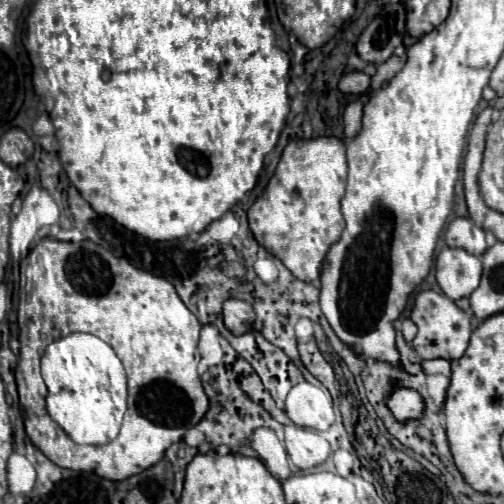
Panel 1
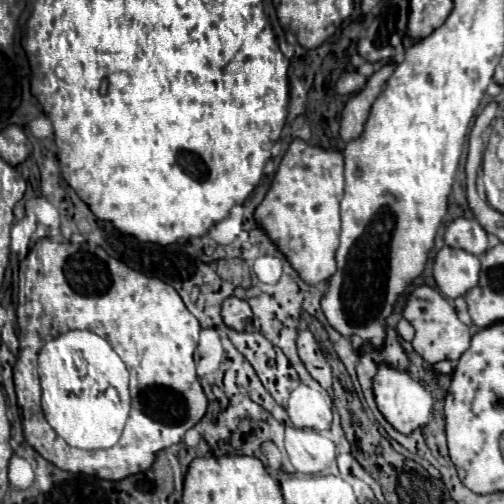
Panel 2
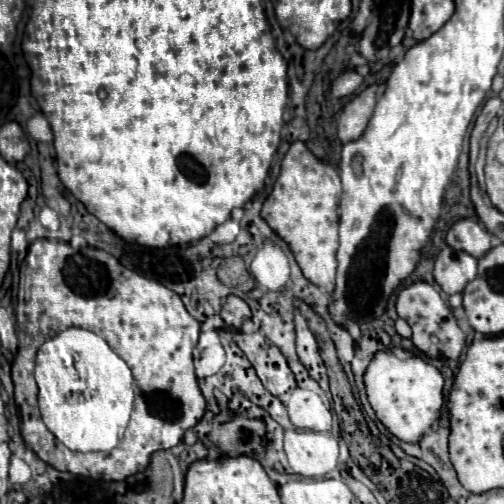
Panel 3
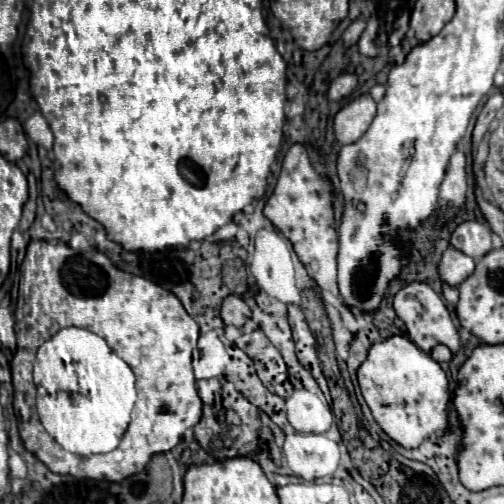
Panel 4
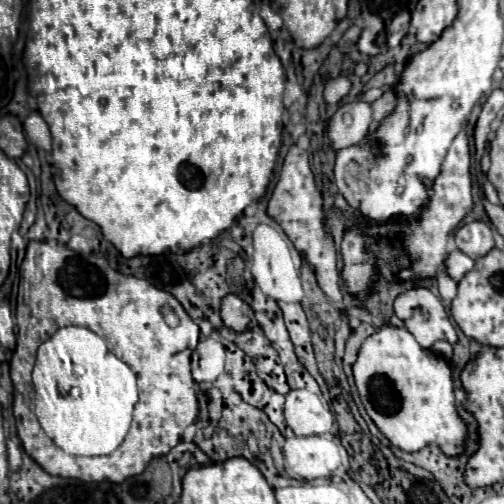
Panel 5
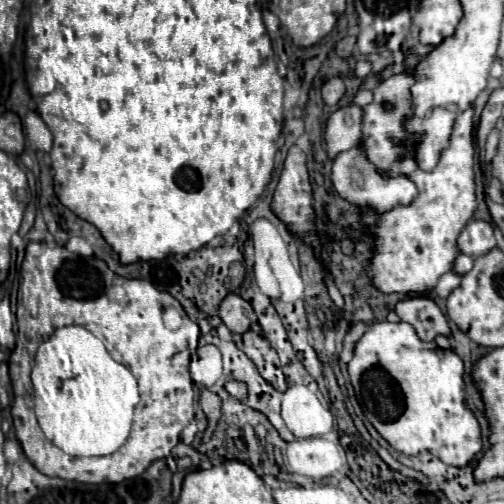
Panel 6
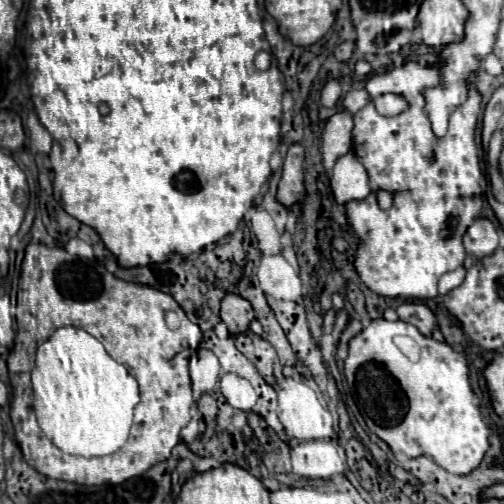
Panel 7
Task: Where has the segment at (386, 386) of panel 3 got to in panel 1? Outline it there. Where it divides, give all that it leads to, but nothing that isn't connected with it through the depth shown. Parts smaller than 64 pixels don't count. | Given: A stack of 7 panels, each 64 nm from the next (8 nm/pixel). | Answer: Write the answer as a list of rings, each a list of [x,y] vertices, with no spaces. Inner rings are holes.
[[[392,382],[390,394],[386,396],[386,406],[392,412],[392,416],[402,424],[410,420],[420,420],[424,418],[424,412],[426,412],[424,396],[420,396],[418,390],[398,382]]]

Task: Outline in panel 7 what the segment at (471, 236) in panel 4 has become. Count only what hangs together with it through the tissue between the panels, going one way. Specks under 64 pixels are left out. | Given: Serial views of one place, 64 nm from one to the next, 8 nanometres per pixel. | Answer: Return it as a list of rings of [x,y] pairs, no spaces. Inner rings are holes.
[[[476,218],[464,236],[464,248],[474,258],[490,256],[498,248],[496,226],[488,218]]]

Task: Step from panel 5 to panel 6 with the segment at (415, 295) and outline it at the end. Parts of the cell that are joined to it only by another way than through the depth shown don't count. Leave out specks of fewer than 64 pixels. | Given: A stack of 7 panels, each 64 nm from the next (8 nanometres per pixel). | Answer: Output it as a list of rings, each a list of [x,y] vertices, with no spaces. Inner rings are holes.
[[[426,296],[406,298],[398,302],[396,314],[402,322],[412,324],[422,340],[434,340],[438,334],[444,334],[444,336],[450,334],[444,314],[436,306],[436,302]]]

